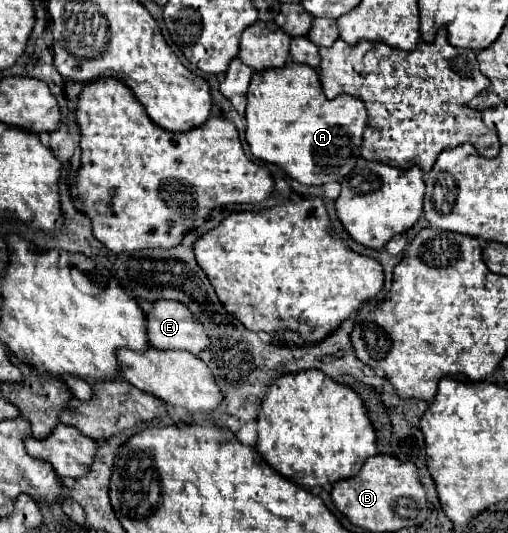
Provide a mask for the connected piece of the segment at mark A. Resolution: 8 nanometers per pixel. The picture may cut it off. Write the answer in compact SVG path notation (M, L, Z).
M288 63L280 69L264 69L264 71L256 71L252 75L252 81L250 81L250 87L248 87L248 105L246 105L246 141L250 145L250 151L256 159L262 159L262 161L268 161L268 163L274 163L274 165L280 165L292 179L304 183L304 185L324 185L328 181L340 181L346 173L350 173L350 169L354 169L354 165L358 163L358 157L360 157L360 149L362 149L362 135L364 135L364 129L366 129L366 121L368 121L368 115L366 115L366 107L364 103L358 99L358 97L350 97L350 95L338 95L336 99L326 99L326 95L322 93L322 87L320 87L320 79L318 79L318 73L316 69L312 69L310 65L302 65L302 63Z

